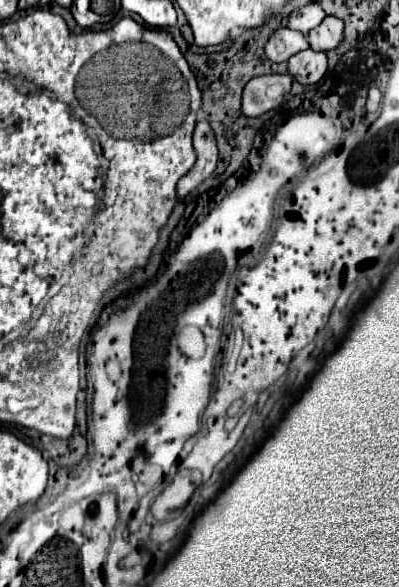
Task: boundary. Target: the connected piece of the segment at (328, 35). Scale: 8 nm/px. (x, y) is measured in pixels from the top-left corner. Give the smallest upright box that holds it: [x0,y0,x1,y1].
[309,16,343,52]

